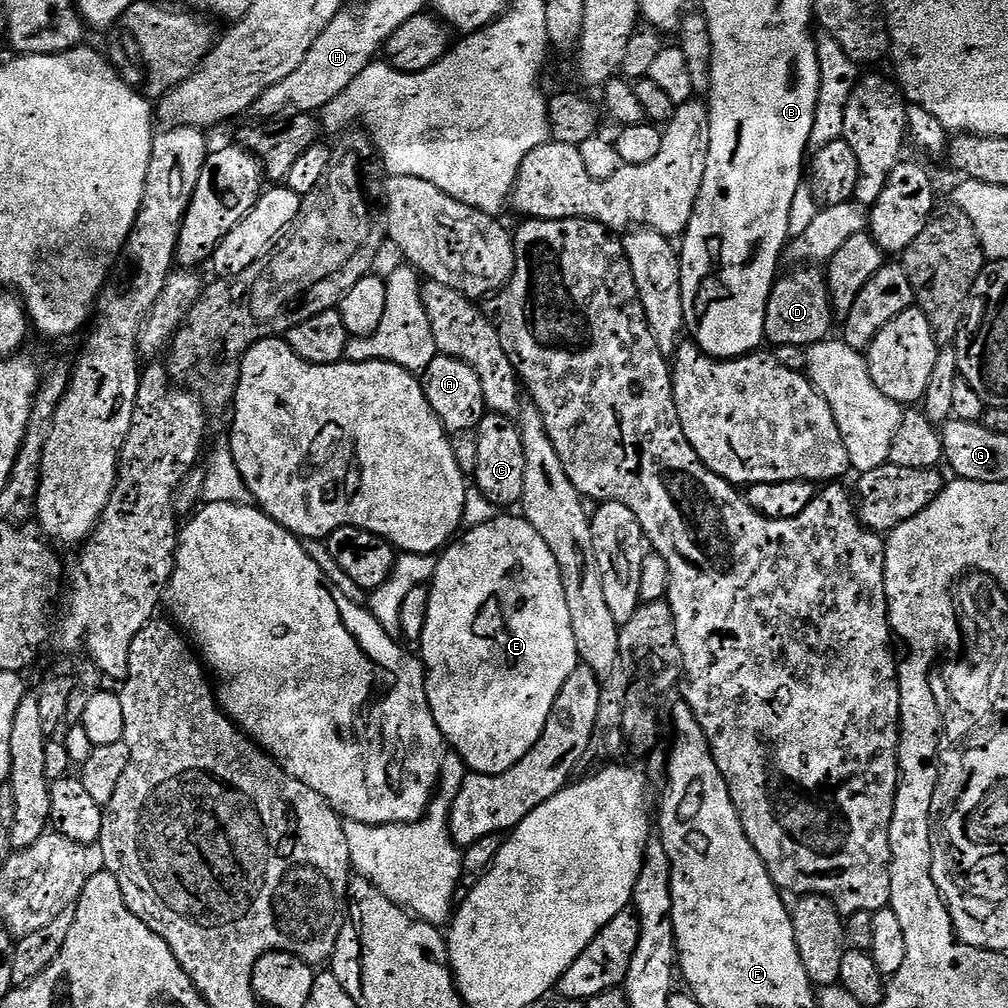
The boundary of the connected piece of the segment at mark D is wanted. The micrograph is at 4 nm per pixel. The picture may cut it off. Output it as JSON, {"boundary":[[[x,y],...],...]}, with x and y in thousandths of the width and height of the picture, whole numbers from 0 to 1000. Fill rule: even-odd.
{"boundary":[[[790,264],[787,270],[782,270],[773,275],[766,284],[766,291],[760,304],[760,315],[758,316],[758,337],[766,340],[766,343],[792,343],[801,347],[808,340],[813,340],[826,332],[825,301],[821,291],[821,275],[813,265]]]}

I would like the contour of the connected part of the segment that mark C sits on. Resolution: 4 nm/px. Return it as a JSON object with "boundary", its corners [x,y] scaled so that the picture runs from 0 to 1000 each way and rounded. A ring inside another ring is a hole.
{"boundary":[[[484,409],[478,415],[476,424],[471,426],[474,438],[474,462],[470,469],[471,487],[477,488],[493,505],[504,506],[507,500],[515,501],[522,486],[522,450],[518,446],[518,435],[513,418],[506,413],[497,413],[495,409]]]}

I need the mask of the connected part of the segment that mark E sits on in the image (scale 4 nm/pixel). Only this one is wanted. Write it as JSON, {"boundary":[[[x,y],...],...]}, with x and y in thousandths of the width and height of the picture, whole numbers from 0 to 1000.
{"boundary":[[[496,510],[490,516],[483,516],[478,522],[464,524],[460,528],[462,529],[460,533],[457,531],[455,535],[439,545],[438,551],[433,557],[433,568],[427,576],[423,621],[415,637],[417,643],[415,650],[421,656],[423,668],[423,692],[427,696],[431,716],[435,716],[435,724],[440,730],[443,741],[459,754],[469,767],[477,766],[487,770],[506,764],[506,760],[522,752],[522,748],[530,740],[530,736],[534,736],[546,712],[546,704],[550,700],[550,692],[554,692],[554,685],[558,685],[562,673],[565,673],[565,669],[569,669],[569,665],[575,660],[573,641],[569,637],[569,621],[565,621],[565,605],[562,601],[562,585],[558,585],[554,558],[550,558],[550,550],[546,550],[546,542],[538,538],[530,522],[526,522],[523,516],[515,511],[512,511],[513,513],[504,511],[508,510]]]}

